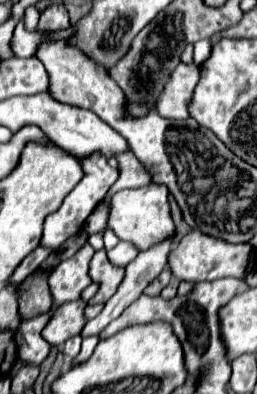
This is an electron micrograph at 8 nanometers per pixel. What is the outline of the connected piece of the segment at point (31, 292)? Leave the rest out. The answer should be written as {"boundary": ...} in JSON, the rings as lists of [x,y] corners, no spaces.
{"boundary":[[[37,269],[33,271],[17,289],[19,297],[19,313],[23,319],[33,315],[41,315],[51,309],[51,291],[49,291],[49,277],[51,269]]]}

